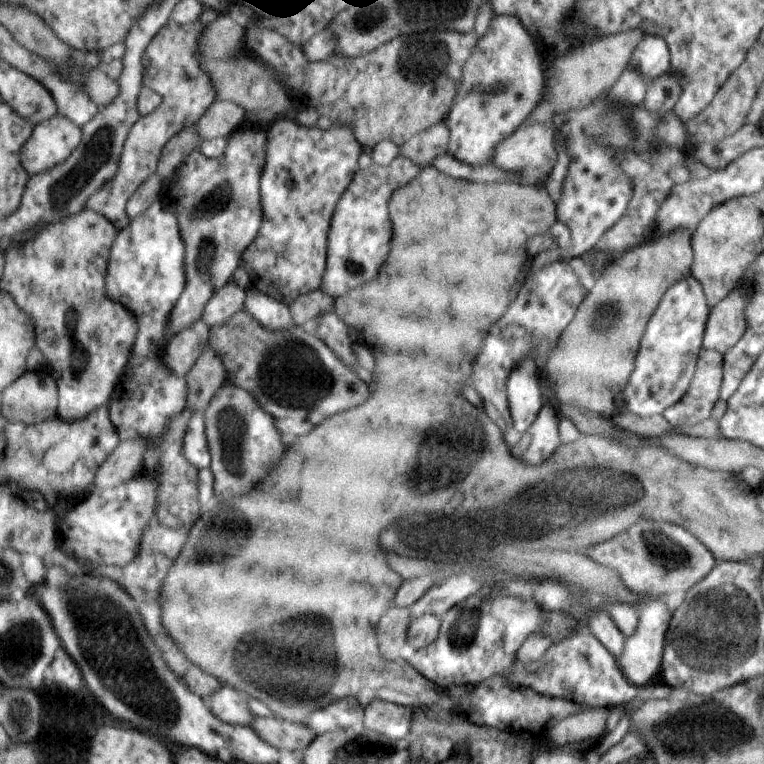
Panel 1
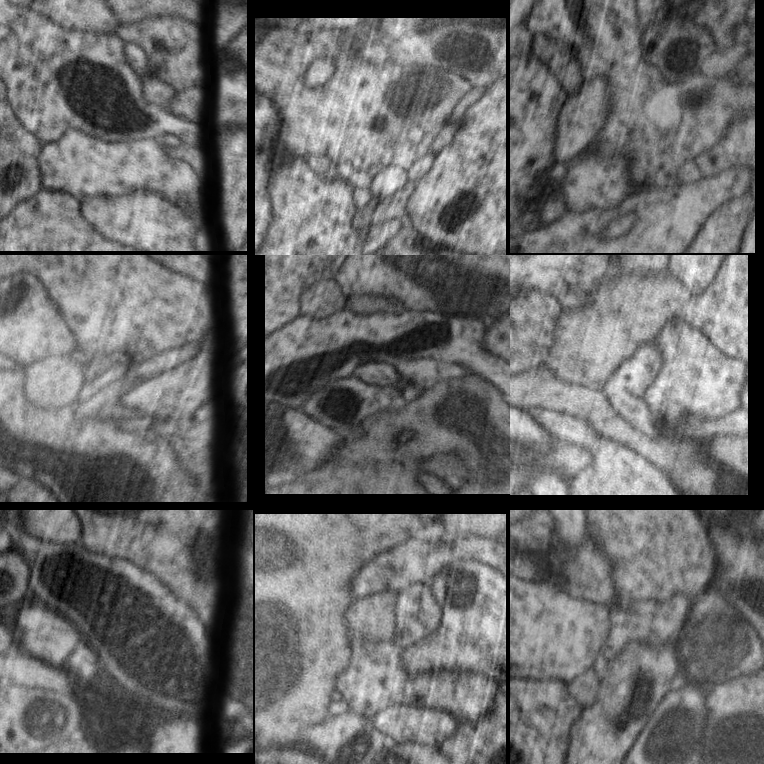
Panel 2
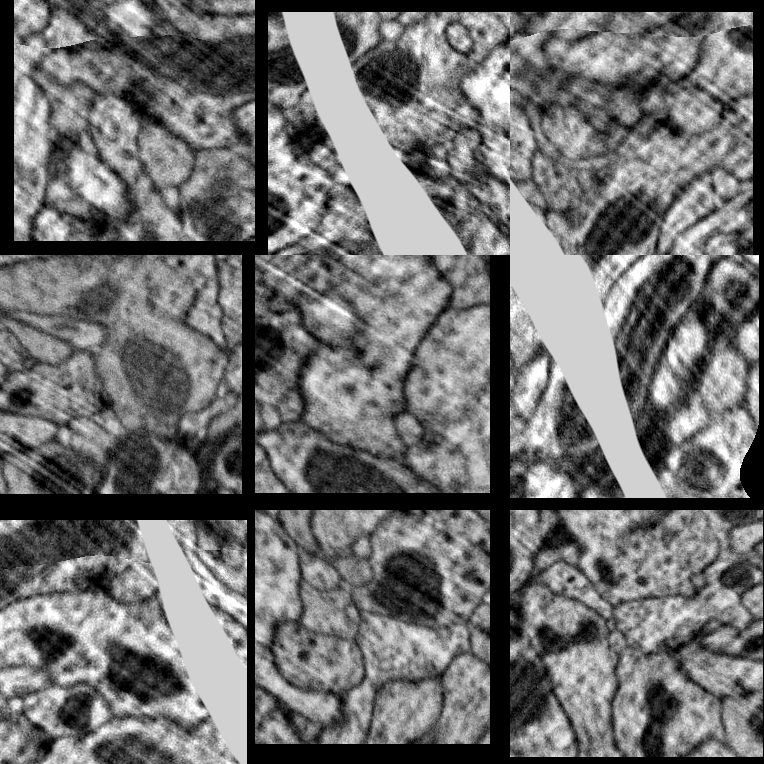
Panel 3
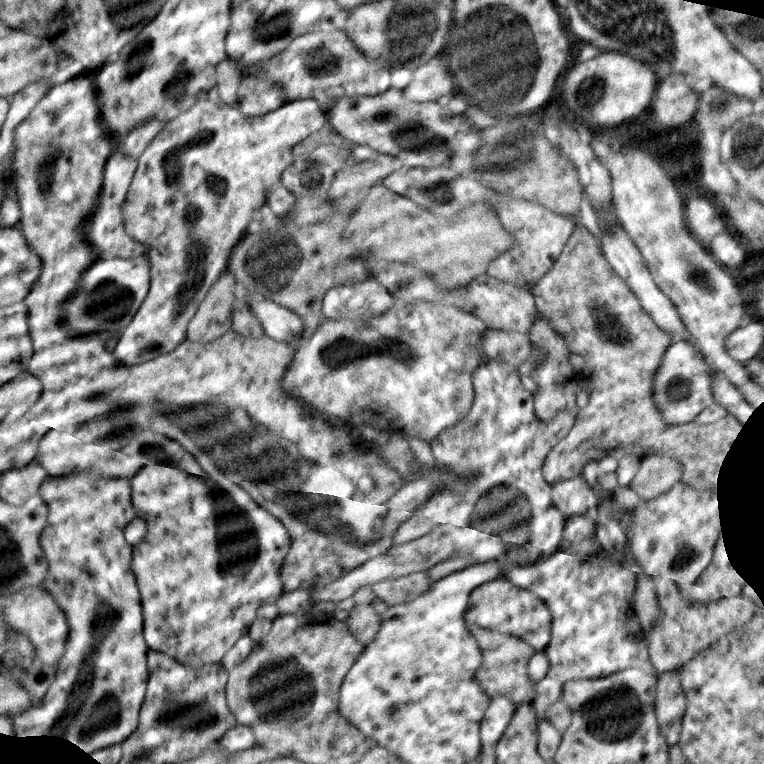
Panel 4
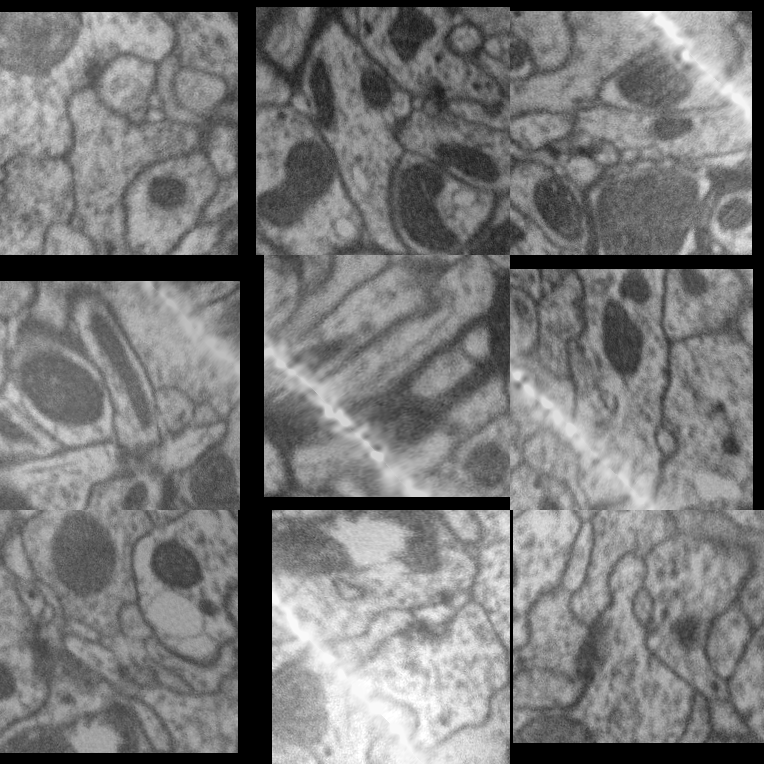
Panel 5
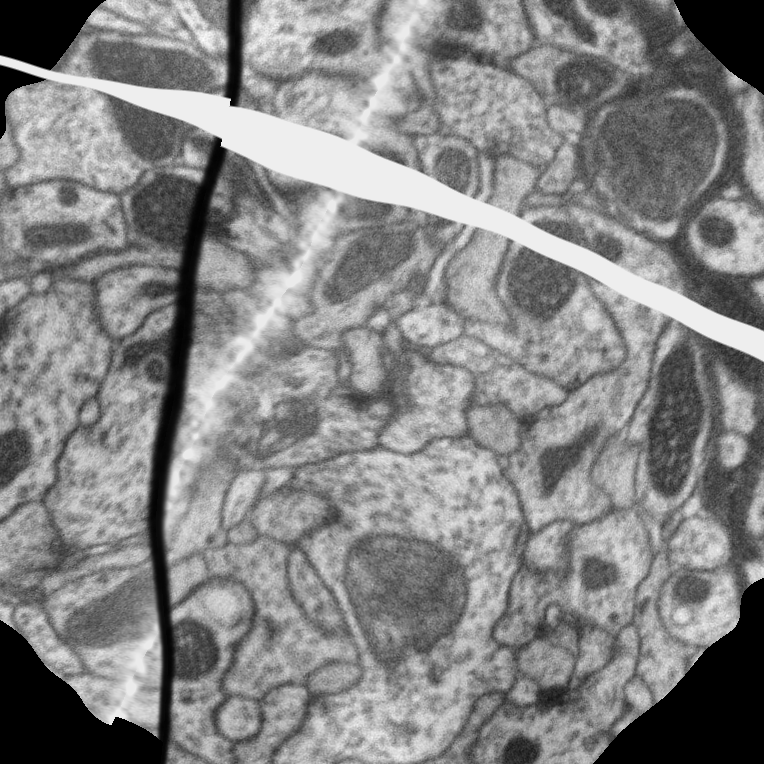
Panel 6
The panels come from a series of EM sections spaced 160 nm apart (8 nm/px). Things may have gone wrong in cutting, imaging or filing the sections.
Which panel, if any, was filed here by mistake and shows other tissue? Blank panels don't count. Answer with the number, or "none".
none

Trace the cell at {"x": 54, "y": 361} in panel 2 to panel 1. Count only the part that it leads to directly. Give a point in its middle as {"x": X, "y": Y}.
{"x": 35, "y": 400}

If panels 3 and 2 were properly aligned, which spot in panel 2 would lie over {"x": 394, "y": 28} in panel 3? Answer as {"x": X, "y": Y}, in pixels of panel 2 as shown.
{"x": 408, "y": 43}

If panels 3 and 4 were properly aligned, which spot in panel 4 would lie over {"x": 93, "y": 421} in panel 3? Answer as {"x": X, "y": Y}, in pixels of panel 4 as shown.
{"x": 443, "y": 91}

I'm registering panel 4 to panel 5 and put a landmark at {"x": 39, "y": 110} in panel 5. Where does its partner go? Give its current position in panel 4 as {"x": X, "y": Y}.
{"x": 531, "y": 448}

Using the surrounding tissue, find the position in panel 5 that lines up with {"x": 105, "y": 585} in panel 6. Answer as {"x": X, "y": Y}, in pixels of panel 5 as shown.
{"x": 47, "y": 556}

